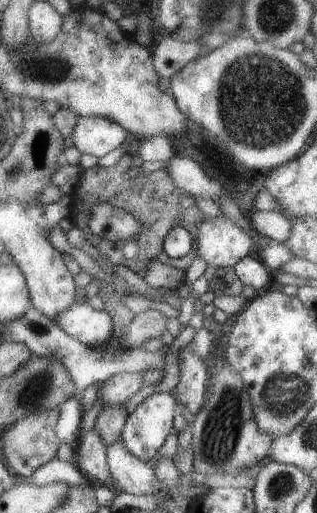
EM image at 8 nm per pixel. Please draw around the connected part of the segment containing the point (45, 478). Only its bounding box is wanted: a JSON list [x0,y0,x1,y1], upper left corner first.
[31,456,87,487]

